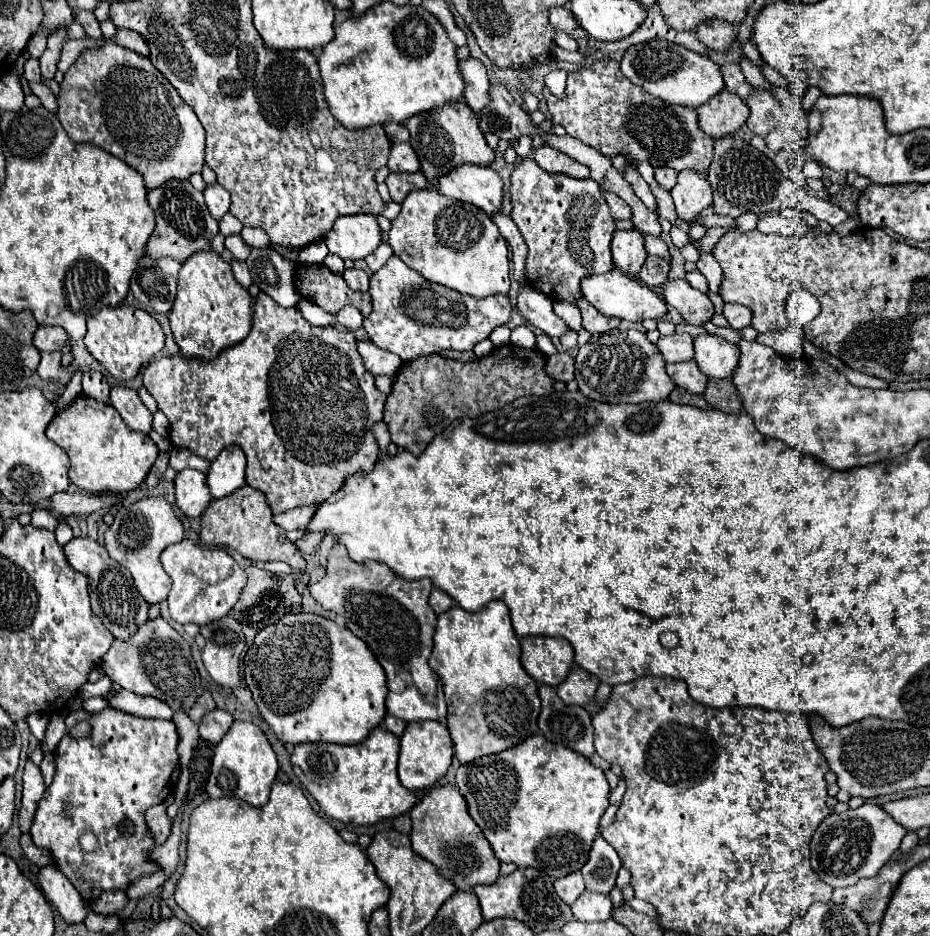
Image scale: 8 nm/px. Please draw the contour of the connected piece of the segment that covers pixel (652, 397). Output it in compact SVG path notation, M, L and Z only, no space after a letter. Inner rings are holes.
M613 329L591 343L579 345L579 353L575 357L575 381L585 397L603 403L665 401L675 389L673 379L665 373L665 361L659 349L637 329Z

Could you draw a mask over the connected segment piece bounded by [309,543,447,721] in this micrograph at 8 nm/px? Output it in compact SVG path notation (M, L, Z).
M335 543L329 553L325 577L309 589L323 609L343 615L347 619L347 629L373 651L387 673L387 715L403 721L443 721L447 715L443 691L439 691L437 677L427 665L437 623L437 617L427 603L431 589L433 583L429 579L405 581L397 577L393 569L379 565L377 561L353 563L341 543Z

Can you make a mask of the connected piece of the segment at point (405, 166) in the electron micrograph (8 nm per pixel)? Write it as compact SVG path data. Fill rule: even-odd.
M397 143L397 145L391 145L391 153L389 153L389 161L387 161L387 167L393 171L393 173L401 173L401 171L409 171L409 173L415 173L419 171L419 159L413 151L413 147L409 143Z

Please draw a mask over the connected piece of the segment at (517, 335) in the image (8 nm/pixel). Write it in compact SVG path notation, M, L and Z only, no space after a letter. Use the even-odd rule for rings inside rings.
M521 325L511 331L511 343L523 349L535 349L535 333L527 325Z

